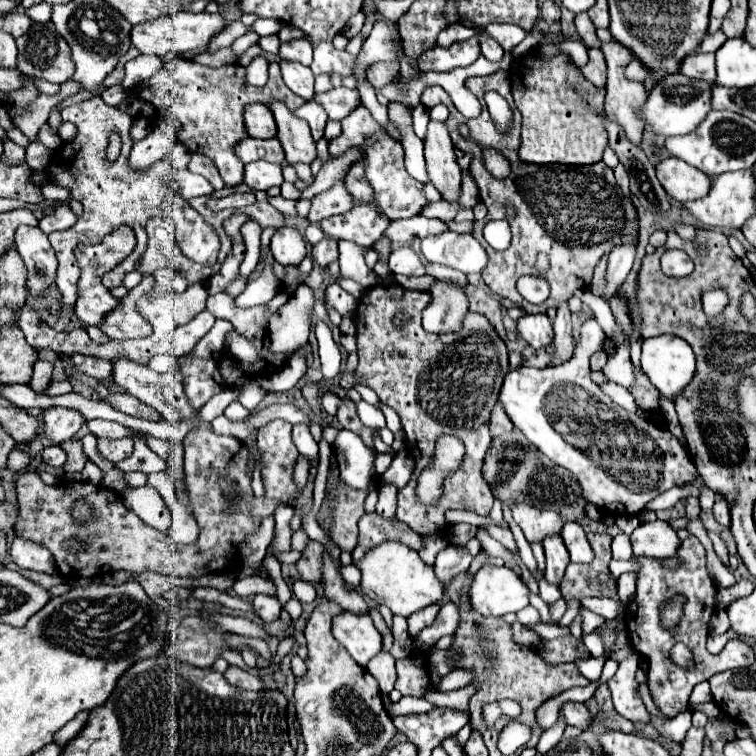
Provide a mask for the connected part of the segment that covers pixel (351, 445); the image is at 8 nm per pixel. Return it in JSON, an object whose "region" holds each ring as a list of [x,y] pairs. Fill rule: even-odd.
{"region":[[[339,431],[337,433],[337,447],[335,441],[331,443],[331,449],[335,455],[339,455],[339,477],[345,485],[351,489],[369,489],[375,479],[373,471],[373,459],[375,455],[371,449],[363,445],[363,441],[351,433],[351,431]]]}

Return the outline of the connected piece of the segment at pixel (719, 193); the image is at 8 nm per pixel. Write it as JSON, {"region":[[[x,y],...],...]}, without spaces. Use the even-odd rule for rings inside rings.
{"region":[[[733,171],[733,173],[721,173],[711,179],[711,189],[705,197],[687,201],[683,207],[699,221],[703,227],[723,227],[723,229],[741,229],[743,223],[755,213],[755,179],[751,171]]]}

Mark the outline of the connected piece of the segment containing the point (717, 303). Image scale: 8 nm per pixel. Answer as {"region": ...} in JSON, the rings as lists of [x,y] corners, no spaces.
{"region":[[[715,289],[715,291],[709,291],[703,295],[703,309],[707,315],[721,313],[725,305],[727,305],[727,295],[721,289]]]}

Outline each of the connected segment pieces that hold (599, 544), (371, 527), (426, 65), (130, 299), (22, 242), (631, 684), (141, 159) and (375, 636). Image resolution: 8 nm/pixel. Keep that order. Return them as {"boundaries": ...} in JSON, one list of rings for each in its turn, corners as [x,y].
{"boundaries":[[[[589,533],[587,539],[595,551],[595,559],[589,564],[569,563],[565,577],[559,585],[567,601],[569,599],[579,601],[583,597],[613,597],[617,591],[617,585],[609,573],[611,535]]],[[[367,513],[359,519],[359,543],[353,549],[353,561],[359,561],[369,549],[383,541],[399,541],[415,551],[423,547],[423,537],[413,533],[413,529],[409,529],[405,523],[385,519],[377,513]]],[[[475,37],[461,41],[461,43],[453,43],[451,47],[433,47],[429,51],[425,51],[417,63],[421,71],[437,71],[437,73],[447,73],[451,69],[457,67],[467,67],[471,65],[477,57],[481,55],[479,51],[479,41]]],[[[145,275],[141,283],[127,291],[127,295],[119,299],[119,305],[103,317],[99,329],[109,339],[139,339],[151,335],[151,323],[137,313],[137,297],[149,293],[153,283],[153,275]]],[[[25,225],[15,231],[15,249],[19,251],[27,269],[27,295],[39,299],[57,279],[55,251],[39,227]]],[[[625,647],[617,653],[611,655],[613,659],[619,661],[619,669],[617,673],[607,681],[611,695],[613,695],[613,703],[615,709],[629,721],[641,721],[641,723],[649,723],[651,717],[641,701],[639,695],[639,683],[635,679],[637,673],[637,659],[639,653],[633,647]]],[[[167,119],[161,125],[157,125],[145,139],[137,141],[129,155],[129,163],[133,165],[133,169],[141,171],[141,169],[149,167],[151,163],[167,157],[167,153],[171,151],[173,143],[175,143],[177,127],[179,127],[177,121]]],[[[339,613],[333,619],[331,633],[361,667],[381,651],[381,633],[375,629],[369,613]]]]}

